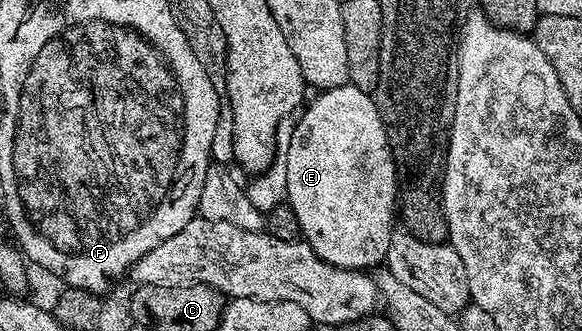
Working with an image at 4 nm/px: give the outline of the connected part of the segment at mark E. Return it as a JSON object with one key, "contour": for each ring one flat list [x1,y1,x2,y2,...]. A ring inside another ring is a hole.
{"contour":[[348,83,322,90,310,101,298,114,293,139,289,139,286,204,291,205,291,213,303,232,302,240,325,263,356,271,370,270,370,265,382,266,391,235,397,229,397,166,374,96]]}

